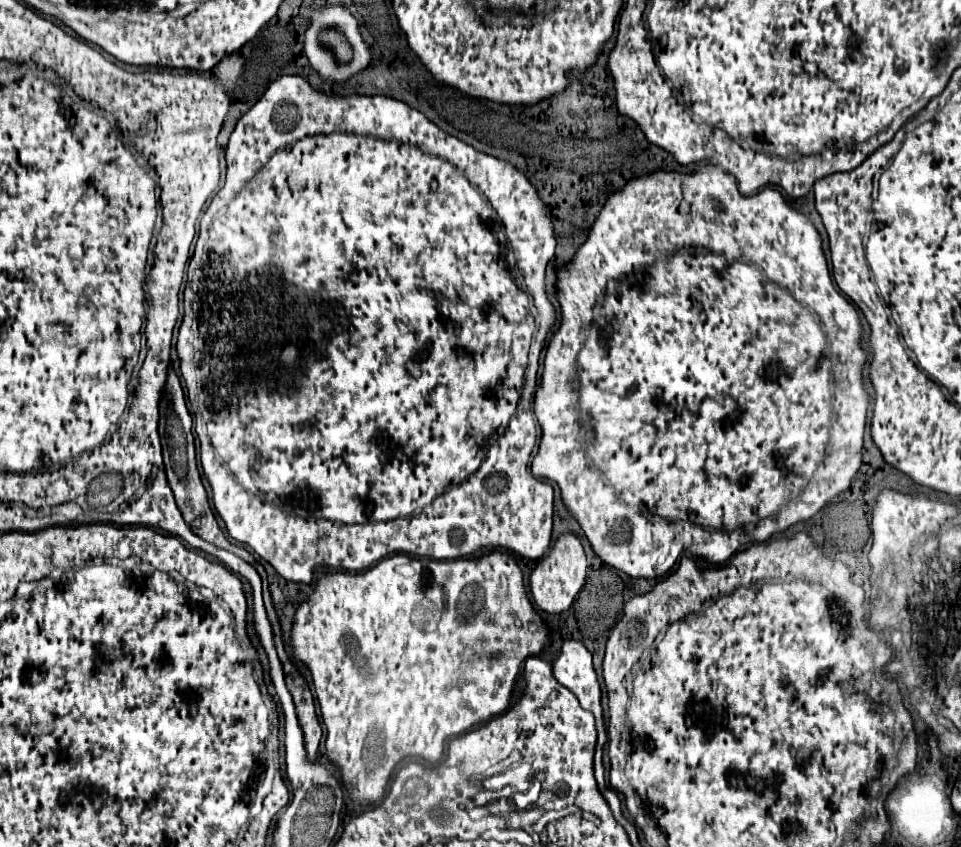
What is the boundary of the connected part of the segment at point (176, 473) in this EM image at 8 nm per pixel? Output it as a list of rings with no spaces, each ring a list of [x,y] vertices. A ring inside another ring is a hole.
[[[169,368],[169,380],[167,380],[167,388],[163,392],[163,400],[161,400],[161,424],[159,424],[159,436],[161,436],[161,444],[163,444],[163,460],[165,460],[165,472],[167,472],[167,480],[169,480],[169,486],[173,490],[173,496],[175,496],[175,502],[183,514],[183,520],[189,524],[189,528],[199,536],[203,538],[205,542],[211,542],[215,544],[217,548],[223,548],[223,550],[229,550],[237,556],[241,556],[243,560],[249,560],[249,564],[253,564],[257,568],[257,572],[261,574],[263,580],[267,580],[267,574],[265,574],[265,568],[255,560],[255,556],[251,552],[247,552],[245,548],[241,546],[233,546],[231,542],[227,542],[227,538],[223,536],[213,512],[211,512],[211,506],[209,506],[209,498],[207,498],[207,492],[203,488],[203,482],[199,478],[199,470],[197,470],[197,462],[195,462],[195,442],[193,442],[193,432],[191,432],[191,414],[185,406],[185,398],[183,398],[183,390],[181,390],[181,384],[179,384],[179,378],[177,374],[173,372],[173,368]]]

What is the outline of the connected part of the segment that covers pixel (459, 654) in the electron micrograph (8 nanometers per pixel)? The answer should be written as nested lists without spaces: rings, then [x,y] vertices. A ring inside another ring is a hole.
[[[491,550],[481,558],[457,558],[447,562],[429,560],[429,558],[411,558],[411,556],[391,556],[381,560],[381,564],[367,568],[365,572],[329,572],[329,574],[323,572],[311,596],[305,602],[301,602],[295,612],[289,646],[293,658],[305,664],[311,672],[315,694],[321,708],[321,718],[327,728],[327,740],[325,740],[327,758],[339,768],[339,778],[345,790],[349,792],[351,802],[355,806],[369,806],[369,804],[379,804],[383,800],[383,796],[389,791],[391,780],[397,775],[397,770],[406,762],[415,760],[428,766],[436,765],[437,762],[445,760],[451,740],[471,730],[473,726],[487,722],[493,716],[505,712],[511,704],[511,696],[521,664],[529,656],[539,656],[545,650],[549,642],[549,634],[551,634],[549,626],[541,620],[533,604],[529,602],[525,582],[523,582],[523,572],[515,556],[507,551]],[[531,620],[539,624],[539,630],[535,634],[527,630]]]

